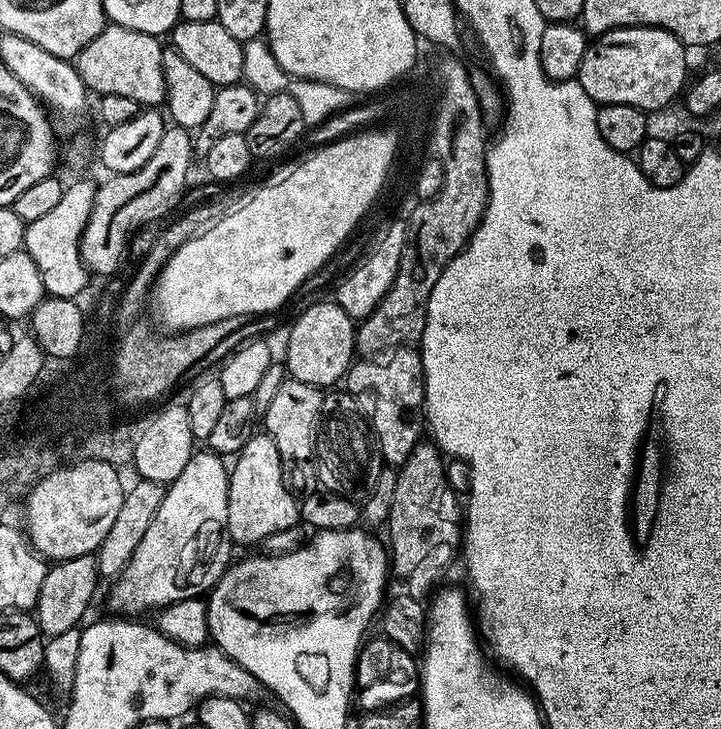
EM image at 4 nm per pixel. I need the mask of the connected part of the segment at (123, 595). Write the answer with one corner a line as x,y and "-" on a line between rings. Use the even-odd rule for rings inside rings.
211,450
193,451
190,462
186,462
186,470
178,474
178,478
167,485
162,506
158,506
158,514
154,522
150,522
150,530
138,542
138,550
130,558
130,562
115,577
112,593
108,600
112,603
113,613
132,618
135,612
148,612
165,608
167,604
176,604
180,600
194,600
211,592
218,583
229,564
233,563
234,545
228,535
228,474
229,465

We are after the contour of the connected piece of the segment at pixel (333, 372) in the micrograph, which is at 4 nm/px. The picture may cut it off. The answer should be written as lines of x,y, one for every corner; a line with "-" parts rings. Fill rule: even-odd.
335,302
312,304
292,324
288,332
288,349
284,356
288,359
286,372
291,379
313,384
315,388
328,390
331,384
345,379
354,363
356,352
356,329
352,317

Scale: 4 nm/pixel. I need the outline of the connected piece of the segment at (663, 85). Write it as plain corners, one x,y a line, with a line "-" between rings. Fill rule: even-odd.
615,28
603,32
589,43
582,58
578,79
582,90
586,90
586,94
590,94
590,98
596,101
597,105
625,104
643,108
645,113
652,114
655,108
664,108
676,95
676,99
681,95
686,84
684,75
688,72
687,66
684,65
684,52
686,53
685,45
664,28

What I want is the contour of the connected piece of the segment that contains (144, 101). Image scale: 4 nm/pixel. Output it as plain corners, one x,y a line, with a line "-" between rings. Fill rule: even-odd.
109,23
94,42
74,57
74,65
89,93
123,94
142,106
160,106
165,103
162,54
163,47
157,37

